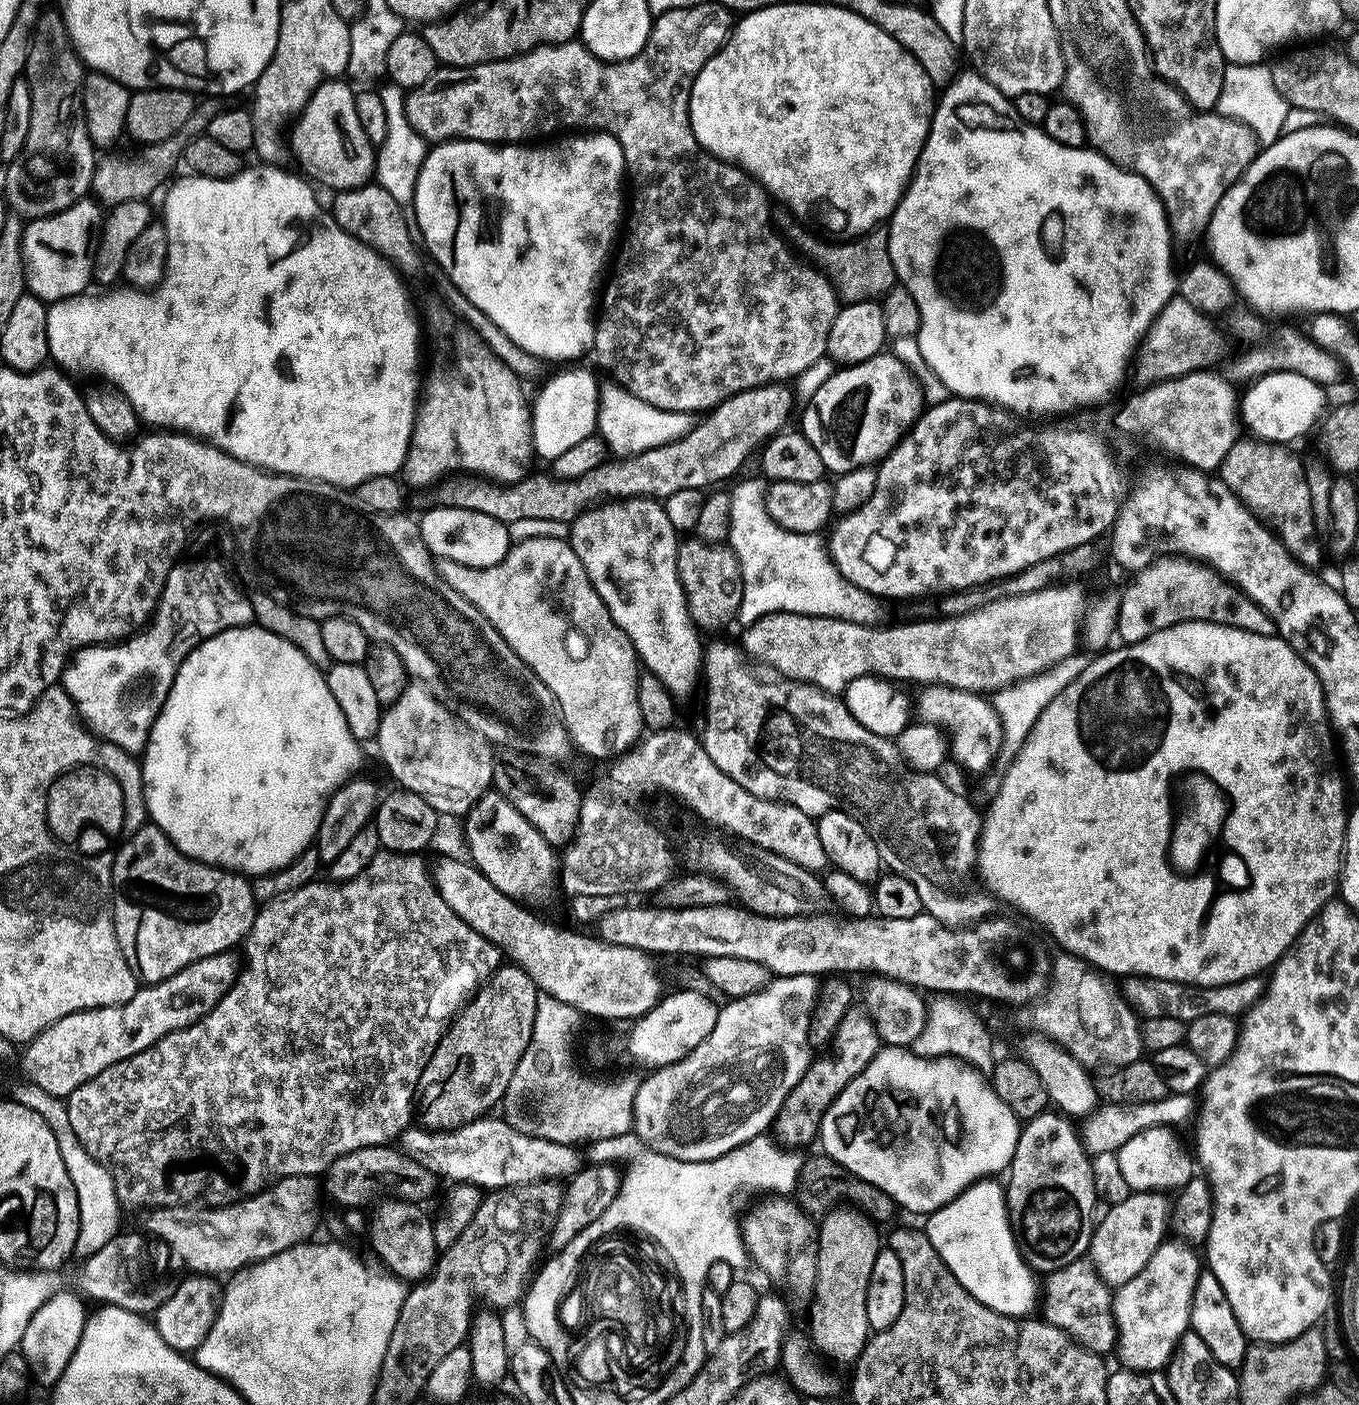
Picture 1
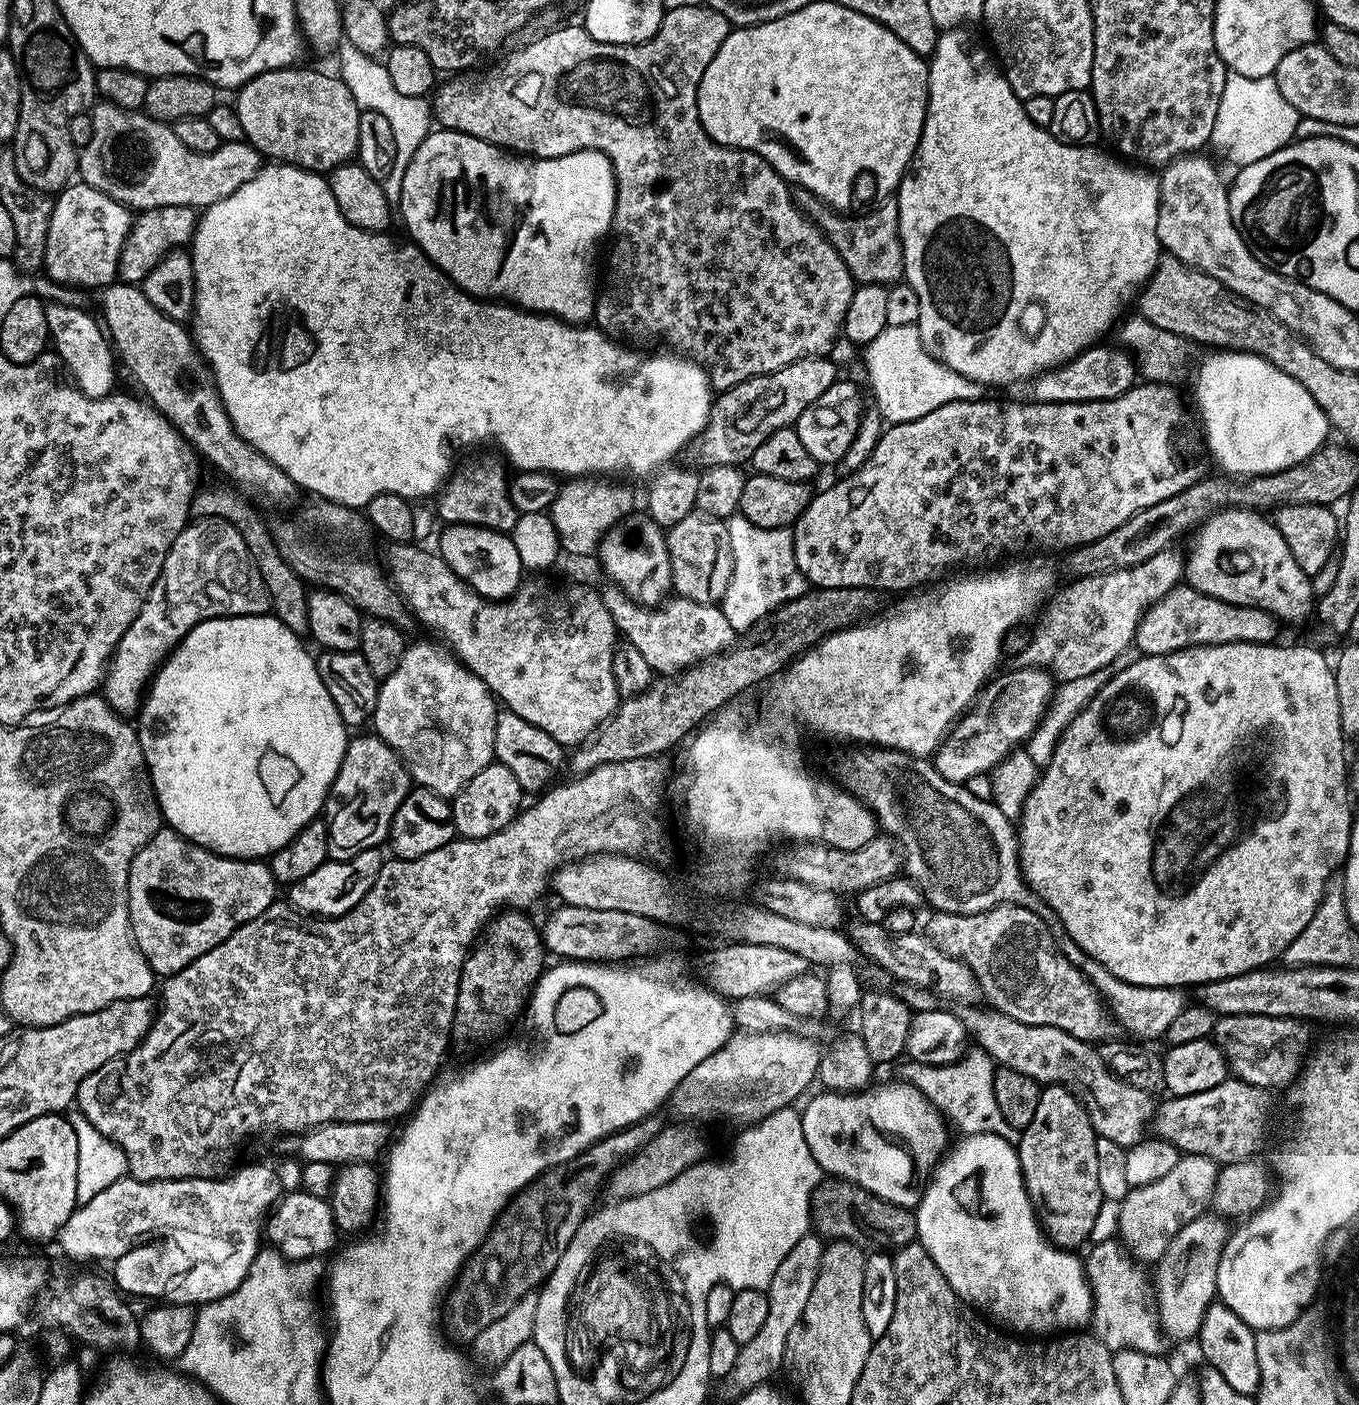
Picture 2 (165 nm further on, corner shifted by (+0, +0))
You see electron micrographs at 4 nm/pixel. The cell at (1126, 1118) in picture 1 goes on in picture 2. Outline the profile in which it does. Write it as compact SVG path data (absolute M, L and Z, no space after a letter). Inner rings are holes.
M1235 1078L1223 1080L1210 1090L1202 1090L1202 1094L1186 1094L1172 1096L1168 1100L1159 1101L1155 1109L1151 1127L1156 1128L1155 1135L1159 1139L1170 1142L1182 1154L1189 1156L1209 1156L1217 1166L1236 1164L1240 1160L1251 1160L1264 1144L1264 1135L1268 1132L1268 1116L1264 1111L1268 1108L1269 1093L1263 1088L1256 1088Z

